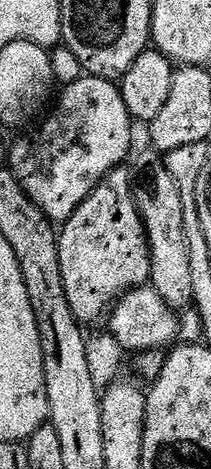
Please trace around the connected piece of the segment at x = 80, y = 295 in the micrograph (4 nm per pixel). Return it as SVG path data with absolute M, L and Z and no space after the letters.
M96 188L80 203L75 214L62 224L58 232L66 308L80 322L98 319L121 297L145 287L152 279L150 260L140 260L142 256L134 256L132 250L128 250L128 244L124 246L122 254L122 222L120 216L114 216L112 206L114 196L112 200L108 196L100 196Z

